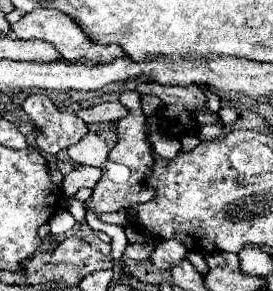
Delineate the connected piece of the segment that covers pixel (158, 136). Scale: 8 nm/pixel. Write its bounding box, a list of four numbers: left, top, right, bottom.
[147,132,181,160]

